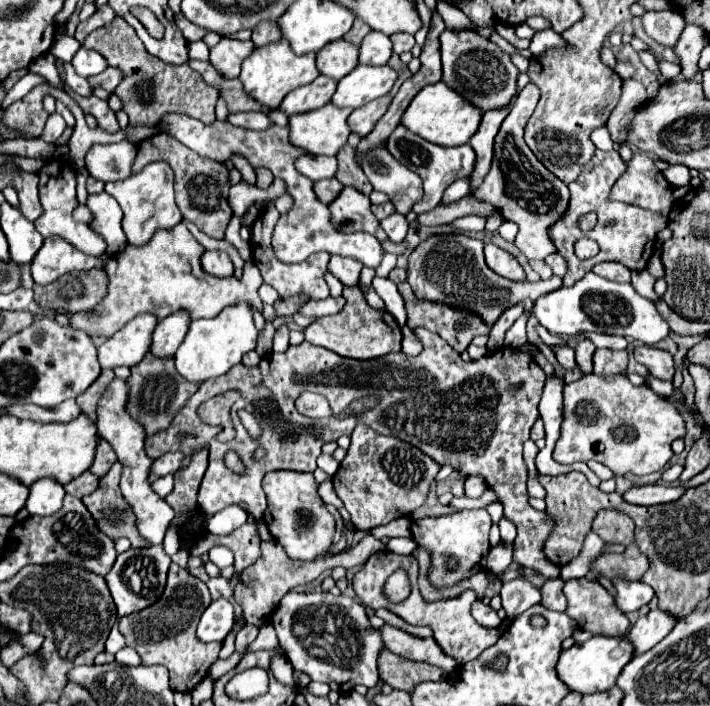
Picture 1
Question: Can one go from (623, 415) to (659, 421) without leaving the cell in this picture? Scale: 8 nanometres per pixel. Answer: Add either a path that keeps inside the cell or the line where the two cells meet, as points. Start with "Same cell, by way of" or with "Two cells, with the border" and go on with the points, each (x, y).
Same cell, by way of (659, 420)

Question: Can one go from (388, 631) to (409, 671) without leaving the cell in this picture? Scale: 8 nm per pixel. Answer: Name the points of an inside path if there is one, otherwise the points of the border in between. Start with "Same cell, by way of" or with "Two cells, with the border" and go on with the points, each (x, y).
Two cells, with the border (386, 649), (407, 660), (426, 662), (427, 664), (438, 666), (448, 673)

